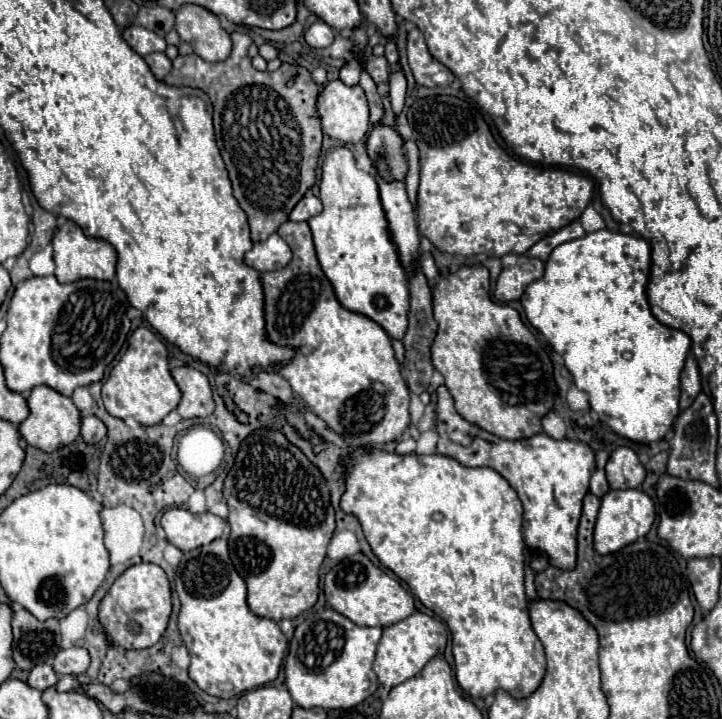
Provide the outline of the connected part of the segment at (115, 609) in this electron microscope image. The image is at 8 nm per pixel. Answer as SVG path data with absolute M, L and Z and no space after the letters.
M135 564L135 566L127 568L113 582L111 590L101 600L101 606L99 606L99 620L101 620L101 624L105 624L105 634L107 634L109 642L119 644L121 648L127 648L127 650L129 648L149 648L155 642L159 642L159 638L163 636L163 632L167 628L169 616L171 616L171 588L169 588L167 574L157 564Z

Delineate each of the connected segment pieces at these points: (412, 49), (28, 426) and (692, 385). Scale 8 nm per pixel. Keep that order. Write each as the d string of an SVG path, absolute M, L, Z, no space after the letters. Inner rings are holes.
M413 28L407 34L407 58L409 58L411 72L415 76L415 82L419 86L450 85L455 79L448 68L445 68L441 62L437 62L429 54L425 40L423 40L423 34L417 28Z
M37 386L27 396L27 404L29 404L29 416L19 424L19 434L29 446L35 446L43 452L55 452L61 446L71 444L79 436L81 414L71 398L55 392L49 386Z
M693 354L687 356L685 368L681 372L681 390L689 396L695 398L701 390L701 376L699 376L699 368L697 368L697 360Z

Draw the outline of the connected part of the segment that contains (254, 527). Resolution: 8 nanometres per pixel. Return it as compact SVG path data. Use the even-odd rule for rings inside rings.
M259 428L241 442L235 464L225 478L223 498L229 508L229 556L235 570L247 584L247 604L251 612L279 622L283 618L293 620L301 612L309 610L317 602L319 568L335 532L335 512L329 502L329 488L321 470L313 466L279 430Z

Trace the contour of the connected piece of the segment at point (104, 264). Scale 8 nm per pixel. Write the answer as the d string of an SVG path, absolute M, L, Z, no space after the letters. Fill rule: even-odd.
M67 220L53 238L53 260L55 260L55 278L59 282L75 282L81 278L93 278L93 280L113 280L115 278L115 264L117 264L117 252L115 248L101 238L89 238L83 234L83 230Z

